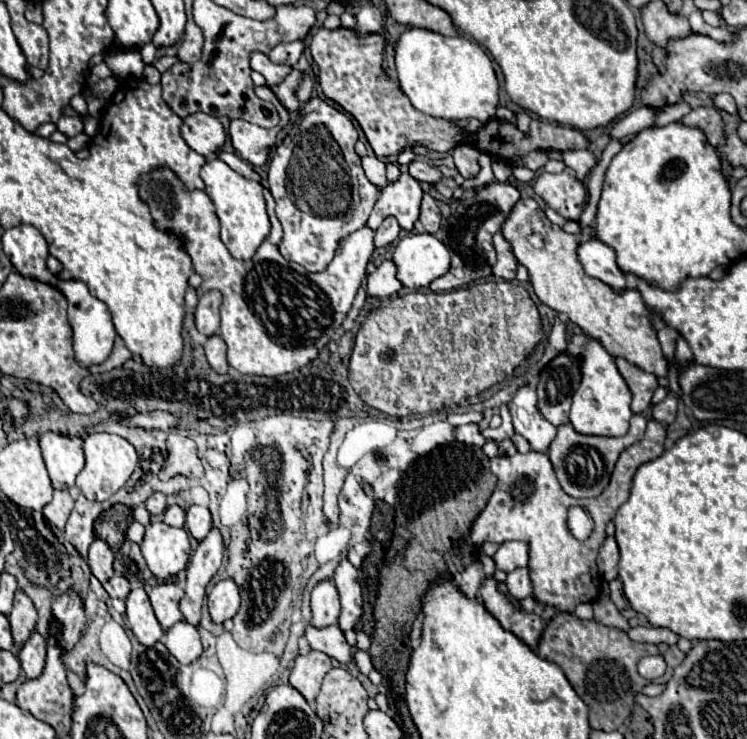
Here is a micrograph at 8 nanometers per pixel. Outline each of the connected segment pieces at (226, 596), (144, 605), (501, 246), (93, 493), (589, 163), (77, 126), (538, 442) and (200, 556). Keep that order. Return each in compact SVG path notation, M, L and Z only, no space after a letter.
M232 580L218 582L208 594L208 610L214 624L232 620L238 608L240 608L240 594L238 594L238 586Z
M134 588L128 598L126 598L126 618L130 624L130 630L134 632L134 636L138 638L140 644L144 646L152 646L156 644L164 630L160 628L154 610L150 606L148 594L144 592L144 588Z
M496 234L496 252L498 252L498 262L492 266L492 274L496 278L504 278L504 280L514 280L516 276L516 258L510 250L510 244L502 238L502 234Z
M90 434L84 440L84 454L86 454L86 466L76 478L76 488L88 498L88 500L108 500L116 490L120 490L130 474L134 472L138 464L138 454L134 446L114 434Z
M572 150L564 152L564 164L572 168L580 178L586 178L588 172L596 166L596 156L590 150Z
M62 116L62 118L58 120L56 128L58 128L58 132L62 132L66 138L72 138L72 136L76 136L76 134L82 132L84 124L82 124L82 120L76 118L76 116Z
M532 384L520 386L518 392L512 396L508 408L514 420L514 430L530 442L532 450L546 452L550 442L556 436L556 426L552 426L540 414L538 400L536 400L536 388Z
M212 528L206 540L198 544L194 556L190 558L190 564L186 568L184 598L180 600L180 612L184 614L184 620L192 626L198 626L200 622L200 608L206 596L206 586L218 572L222 554L224 554L222 536L216 528Z

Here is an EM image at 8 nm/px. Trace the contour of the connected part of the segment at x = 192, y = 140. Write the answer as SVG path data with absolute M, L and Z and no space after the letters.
M196 112L182 120L182 138L186 140L186 144L192 150L210 158L224 144L226 132L218 118L214 118L210 114Z

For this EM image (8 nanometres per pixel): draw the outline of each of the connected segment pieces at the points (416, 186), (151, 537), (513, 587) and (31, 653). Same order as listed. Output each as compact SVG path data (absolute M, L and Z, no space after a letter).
M406 170L392 184L392 216L404 230L412 230L418 214L420 214L422 188L420 182L414 180Z
M152 522L150 526L146 526L140 550L152 574L156 578L168 578L186 568L190 540L184 528Z
M516 568L508 574L508 580L506 580L506 586L510 590L510 594L518 600L526 598L532 594L532 580L528 576L528 568Z
M34 632L30 636L30 640L24 644L18 658L20 658L26 678L34 680L36 676L40 676L40 672L44 670L44 664L46 664L46 640L38 632Z

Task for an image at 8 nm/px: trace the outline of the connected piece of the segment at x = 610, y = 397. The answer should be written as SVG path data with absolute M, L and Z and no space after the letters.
M584 332L570 336L564 354L578 360L580 374L582 374L582 380L574 394L572 410L570 410L570 422L576 428L576 432L596 434L596 436L624 436L628 432L628 420L632 416L632 410L630 410L632 394L628 392L628 384L624 384L624 378L620 376L620 372L616 372L614 358L600 344L600 340Z

